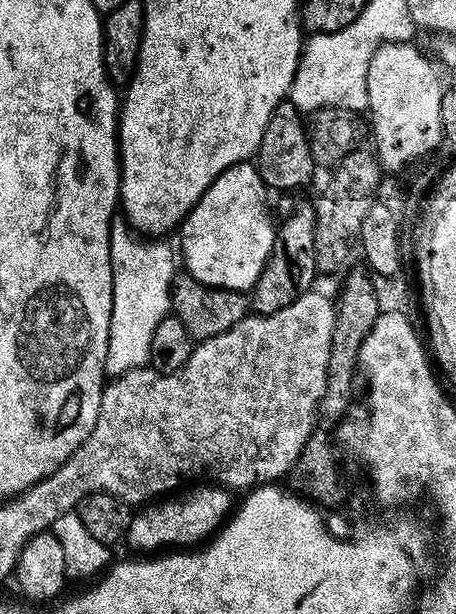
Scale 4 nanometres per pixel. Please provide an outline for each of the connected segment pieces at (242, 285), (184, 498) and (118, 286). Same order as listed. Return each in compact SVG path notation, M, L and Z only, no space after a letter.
M245 162L242 164L235 164L234 166L230 166L227 168L221 176L216 179L216 181L210 185L206 189L206 191L202 194L202 198L198 198L198 202L196 203L191 210L188 211L188 215L184 217L183 224L179 225L178 233L180 232L180 248L178 244L178 252L182 257L182 264L186 267L187 275L193 276L194 278L198 278L198 282L202 282L203 284L209 284L210 286L214 286L215 288L229 288L230 290L234 290L235 292L247 293L249 290L256 287L256 283L258 282L258 278L262 274L262 270L266 266L266 262L268 261L268 255L270 254L270 250L274 246L274 238L276 237L276 228L274 227L274 220L272 224L272 220L268 217L268 196L269 193L266 191L265 184L262 178L259 176L259 170L256 168L255 163Z
M223 486L192 487L184 490L189 492L181 491L171 498L161 499L137 511L132 517L132 525L128 528L127 543L130 542L134 547L141 548L144 551L141 553L156 554L173 546L196 546L207 541L228 519L234 508L234 500L232 504L231 498L228 497L231 496L229 489Z
M116 218L112 221L112 313L104 363L105 373L109 377L121 376L149 363L150 341L154 339L154 330L158 322L162 322L162 318L172 312L172 279L178 274L178 260L173 245L171 248L164 242L160 238L138 238L137 233L123 219Z

